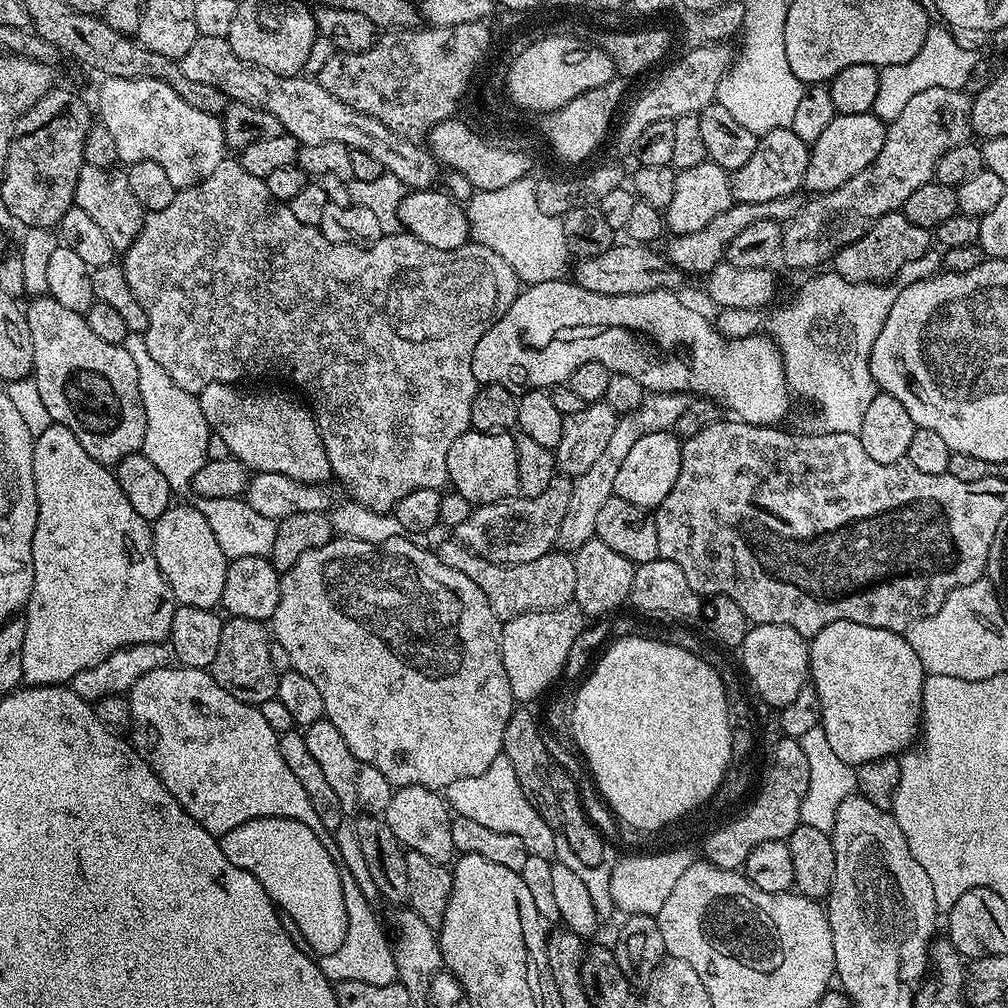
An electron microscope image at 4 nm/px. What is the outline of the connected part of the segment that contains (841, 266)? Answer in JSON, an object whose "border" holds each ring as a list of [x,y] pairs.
{"border":[[[903,211],[891,212],[866,230],[858,242],[850,242],[842,250],[838,250],[834,257],[834,270],[846,282],[858,282],[859,284],[878,284],[891,281],[906,266],[906,262],[914,262],[914,258],[922,258],[934,244],[934,236],[931,231],[922,226],[914,226],[910,218],[904,216]]]}

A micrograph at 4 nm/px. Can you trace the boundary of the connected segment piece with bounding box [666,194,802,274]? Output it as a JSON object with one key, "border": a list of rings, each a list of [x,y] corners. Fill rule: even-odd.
{"border":[[[793,194],[782,198],[770,198],[770,202],[746,202],[745,204],[733,203],[718,218],[702,226],[702,230],[694,230],[694,234],[673,235],[672,241],[668,244],[666,259],[673,268],[680,269],[681,273],[701,272],[707,274],[713,267],[725,259],[730,242],[734,242],[734,237],[738,230],[746,230],[746,226],[754,226],[754,222],[763,220],[775,220],[777,224],[783,226],[798,214],[802,205],[799,195]]]}

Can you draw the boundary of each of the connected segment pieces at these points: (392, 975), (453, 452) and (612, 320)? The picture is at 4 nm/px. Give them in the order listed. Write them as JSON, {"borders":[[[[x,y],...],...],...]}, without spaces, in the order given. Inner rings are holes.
{"borders":[[[[350,870],[340,872],[344,876],[344,888],[348,888],[348,920],[352,920],[352,928],[348,928],[348,944],[332,956],[332,960],[324,960],[322,974],[333,982],[370,982],[370,986],[386,986],[397,983],[396,954],[393,941],[384,933],[380,920],[376,917],[373,901],[358,890],[358,882],[354,882],[354,874]]],[[[464,432],[454,442],[454,446],[450,446],[450,454],[446,454],[446,470],[448,484],[474,506],[520,496],[516,436],[512,432]]],[[[568,278],[529,284],[517,296],[515,302],[510,306],[510,310],[506,310],[506,314],[502,314],[502,318],[498,318],[498,322],[494,322],[494,326],[490,326],[490,330],[486,330],[486,334],[482,334],[482,338],[478,338],[478,346],[474,346],[474,354],[472,355],[472,369],[474,370],[476,383],[480,386],[497,384],[513,390],[548,390],[554,384],[565,383],[570,378],[570,374],[574,374],[574,370],[578,370],[578,366],[582,366],[582,362],[602,362],[602,366],[609,368],[612,373],[630,374],[630,378],[638,381],[649,393],[678,392],[681,394],[691,393],[696,398],[708,397],[708,399],[715,401],[721,409],[727,410],[729,408],[732,411],[729,413],[734,414],[735,419],[745,420],[747,424],[779,425],[781,423],[780,419],[788,412],[790,389],[788,375],[784,372],[784,359],[775,340],[768,334],[725,338],[711,319],[707,320],[702,313],[695,312],[688,304],[683,304],[676,295],[677,293],[672,290],[626,294],[625,296],[594,294]]]]}

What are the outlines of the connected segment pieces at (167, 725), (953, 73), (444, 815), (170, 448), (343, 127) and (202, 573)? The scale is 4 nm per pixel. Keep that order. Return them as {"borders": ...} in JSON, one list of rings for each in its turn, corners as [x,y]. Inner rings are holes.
{"borders":[[[[183,666],[150,670],[150,674],[138,678],[128,701],[132,707],[132,747],[154,770],[162,786],[174,794],[176,801],[211,836],[222,837],[243,823],[262,818],[295,819],[300,816],[300,820],[308,820],[312,828],[322,825],[310,802],[310,794],[306,794],[302,782],[294,778],[290,766],[286,766],[286,758],[282,758],[278,733],[270,730],[257,705],[242,702],[234,698],[234,694],[222,690],[211,671]]],[[[929,27],[926,42],[922,42],[922,50],[910,58],[910,62],[902,62],[898,66],[886,66],[880,69],[878,78],[878,98],[874,98],[872,111],[879,120],[890,122],[902,114],[902,109],[914,94],[922,90],[930,90],[930,86],[942,86],[946,90],[963,89],[964,83],[972,76],[976,68],[976,56],[971,47],[959,44],[947,27]],[[972,51],[972,52],[971,52]]],[[[406,786],[393,791],[386,810],[382,813],[386,826],[394,830],[394,838],[408,852],[417,852],[430,862],[445,866],[453,863],[457,855],[452,833],[453,813],[448,807],[447,799],[437,789],[426,786]]],[[[129,332],[123,343],[124,349],[134,358],[134,366],[138,366],[138,390],[142,398],[142,406],[146,410],[146,438],[142,449],[146,458],[158,466],[158,471],[170,482],[173,493],[180,494],[193,487],[197,474],[207,462],[206,446],[210,429],[206,422],[206,414],[202,414],[199,399],[193,393],[182,390],[154,362],[150,349],[146,347],[143,335],[138,332]]],[[[197,36],[194,46],[186,50],[178,63],[182,74],[186,74],[190,82],[214,86],[214,90],[222,90],[229,101],[249,104],[258,110],[266,110],[266,114],[274,114],[274,118],[282,122],[285,133],[294,137],[301,145],[318,146],[321,142],[342,142],[352,150],[365,151],[370,154],[370,158],[374,158],[374,162],[384,168],[387,175],[404,183],[405,189],[431,188],[437,183],[436,175],[442,172],[436,157],[423,143],[399,136],[394,130],[390,130],[390,126],[378,122],[378,118],[370,118],[370,114],[362,114],[346,106],[346,102],[338,102],[338,98],[330,94],[330,90],[320,85],[319,79],[309,78],[304,74],[279,76],[250,62],[242,62],[242,58],[234,54],[225,37]]],[[[179,502],[169,506],[152,524],[152,545],[177,605],[215,609],[220,604],[230,561],[222,554],[222,546],[218,546],[210,522],[206,522],[195,506]]]]}

